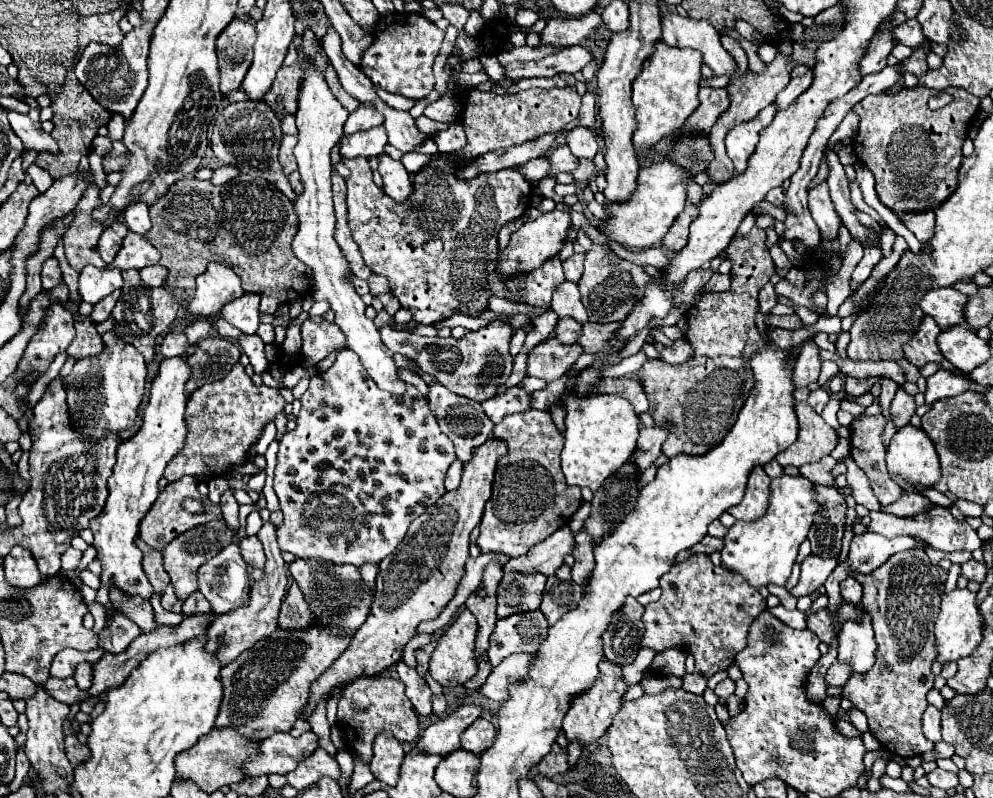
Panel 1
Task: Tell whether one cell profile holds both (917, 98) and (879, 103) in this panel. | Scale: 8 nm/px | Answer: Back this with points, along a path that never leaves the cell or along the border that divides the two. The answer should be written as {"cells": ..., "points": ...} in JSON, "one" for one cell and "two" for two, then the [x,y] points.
{"cells":"one","points":[[898,100]]}

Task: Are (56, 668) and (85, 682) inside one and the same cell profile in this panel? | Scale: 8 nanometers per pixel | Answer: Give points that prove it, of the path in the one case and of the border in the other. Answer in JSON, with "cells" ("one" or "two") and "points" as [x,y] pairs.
{"cells":"two","points":[[73,677],[73,674],[76,672],[77,666],[79,664],[89,663],[93,665]]}

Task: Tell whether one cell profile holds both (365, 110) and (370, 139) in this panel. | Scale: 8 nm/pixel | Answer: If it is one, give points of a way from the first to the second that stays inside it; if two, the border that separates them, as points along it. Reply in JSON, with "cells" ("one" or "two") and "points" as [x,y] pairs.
{"cells":"two","points":[[344,133],[354,134],[358,131],[370,130],[371,128],[376,128],[377,126],[382,125]]}

